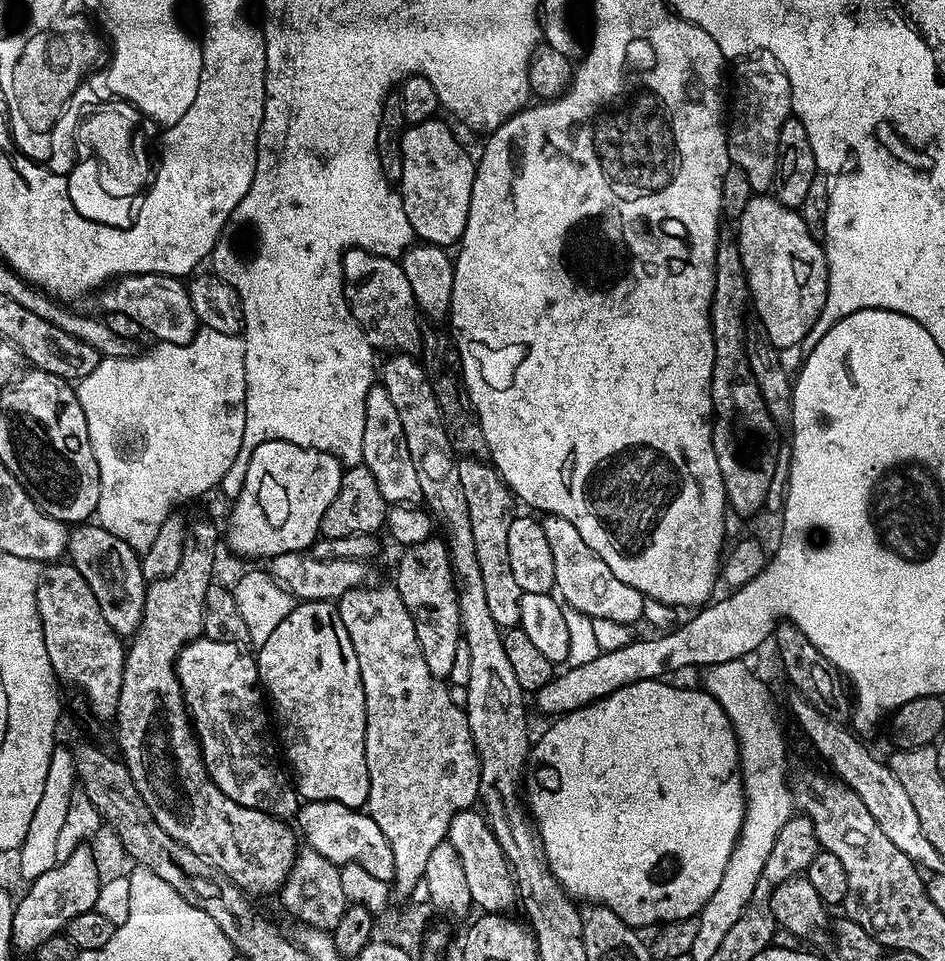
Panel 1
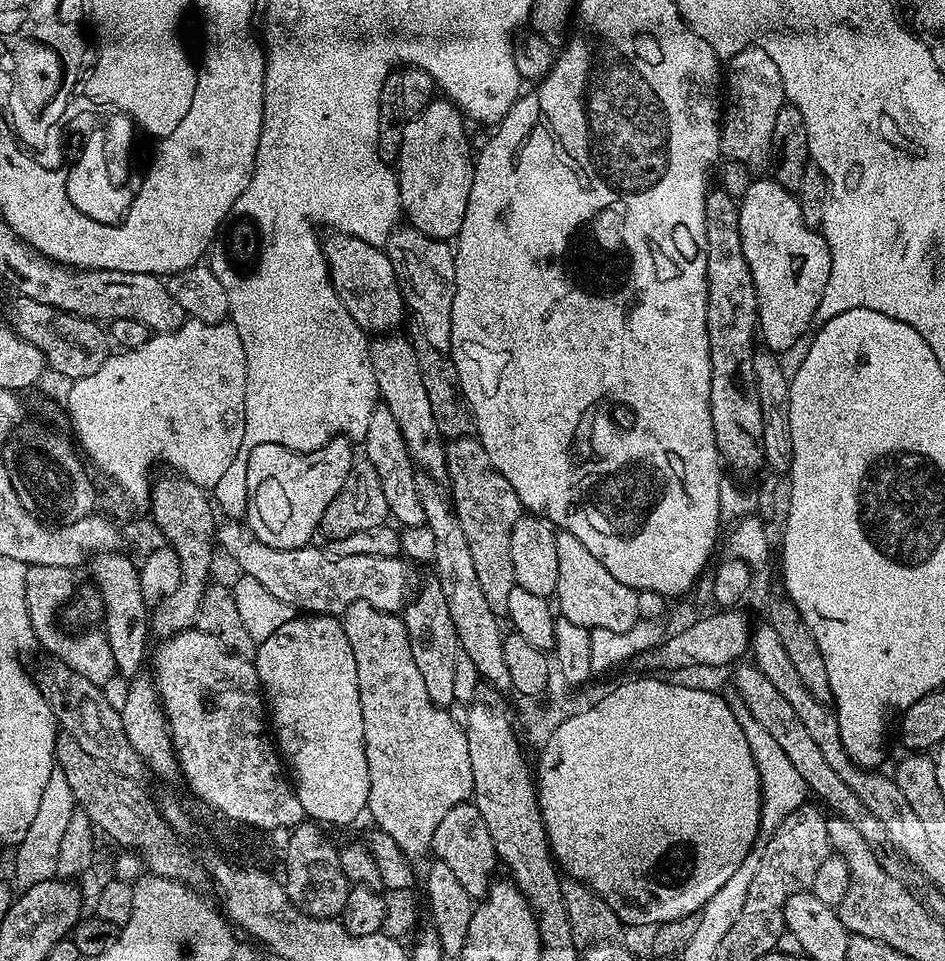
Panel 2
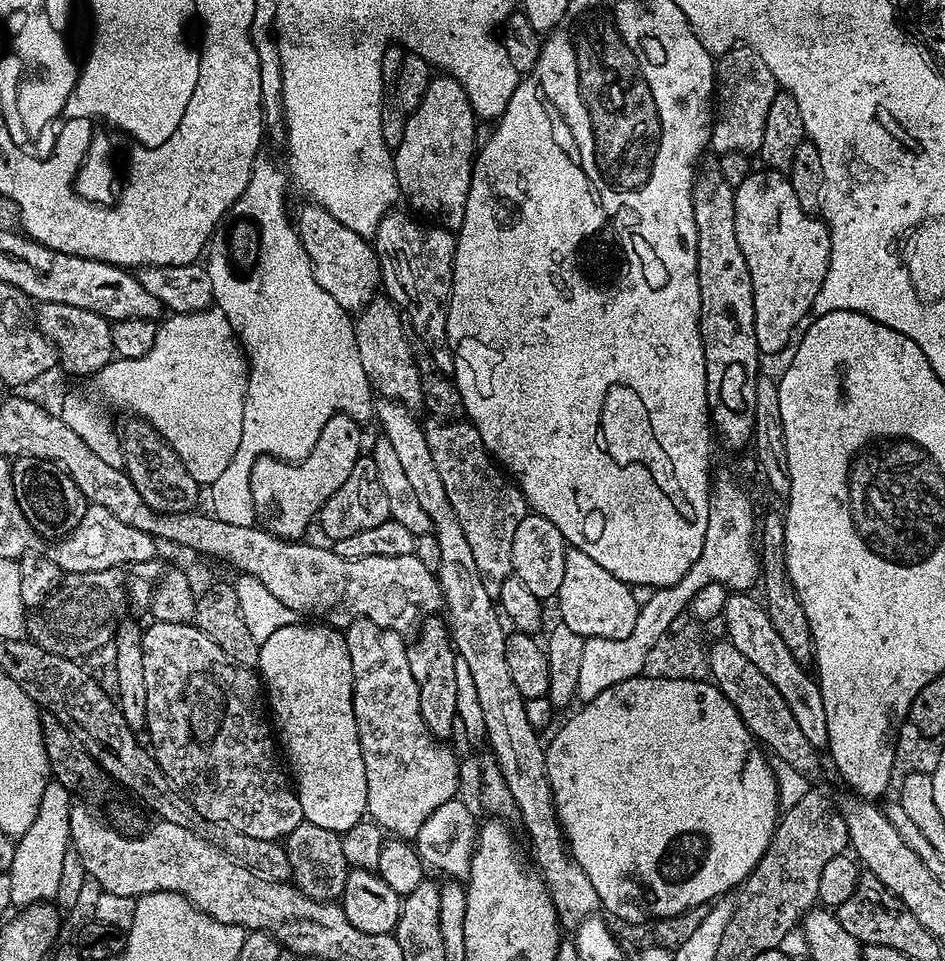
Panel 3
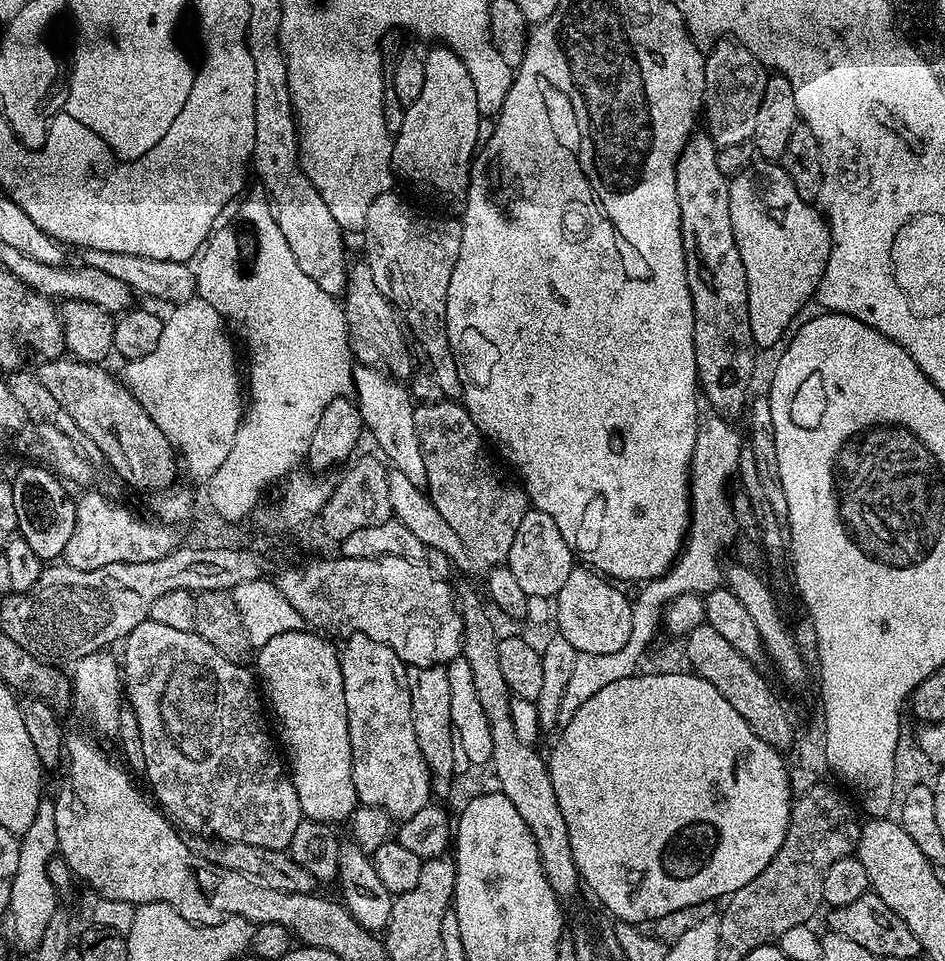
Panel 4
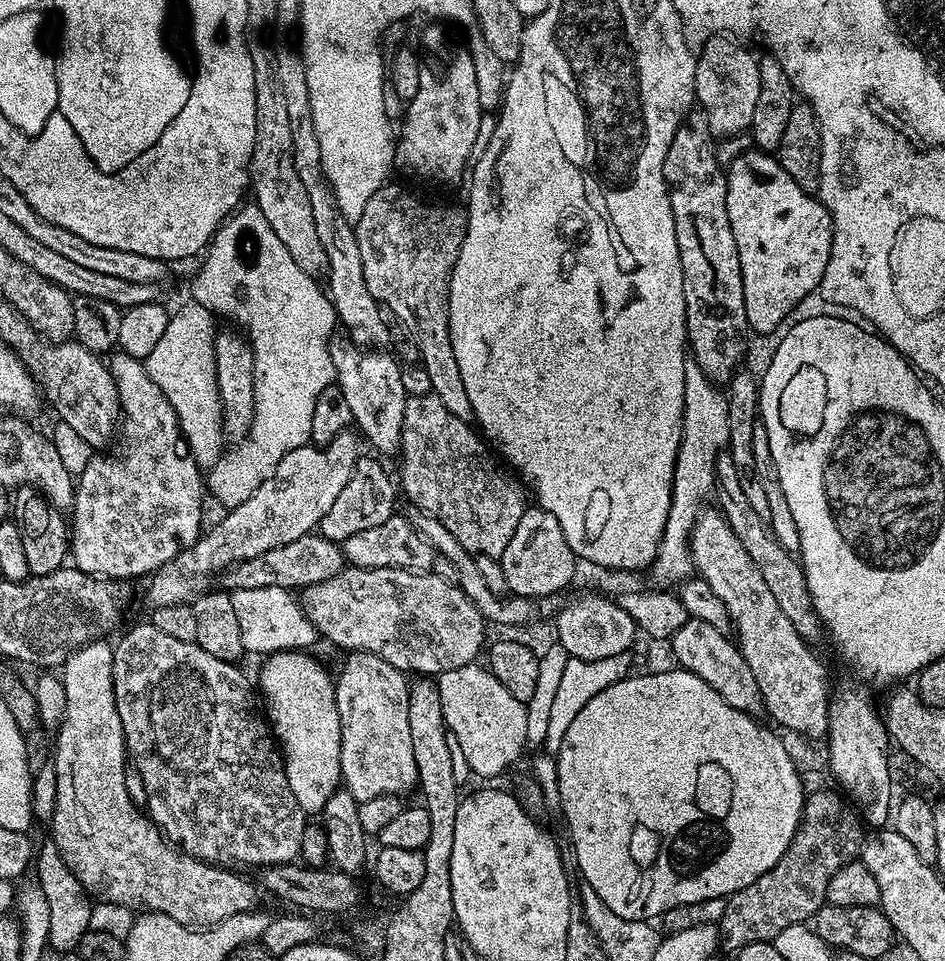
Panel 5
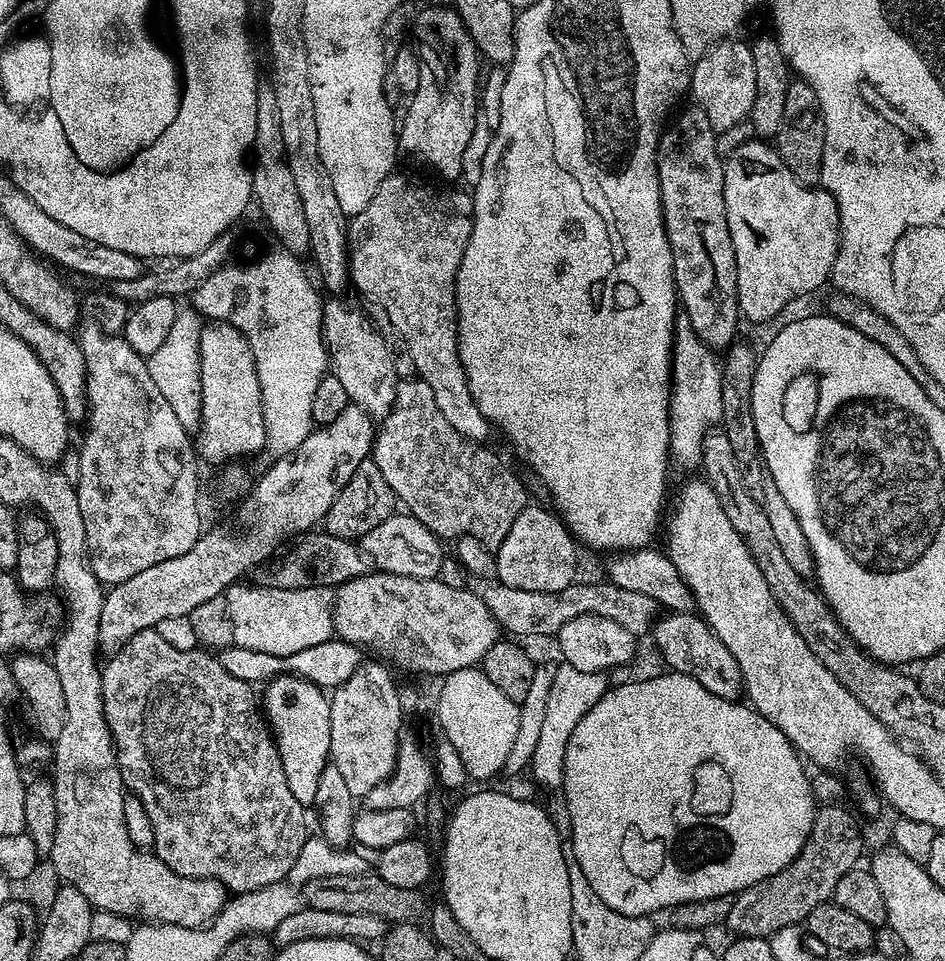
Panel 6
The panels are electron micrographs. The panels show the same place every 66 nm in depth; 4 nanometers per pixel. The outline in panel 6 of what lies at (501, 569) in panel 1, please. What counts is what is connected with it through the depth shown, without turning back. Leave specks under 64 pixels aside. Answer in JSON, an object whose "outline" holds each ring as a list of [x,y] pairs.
{"outline":[[[401,379],[396,386],[394,406],[375,433],[370,456],[376,461],[378,470],[382,470],[382,478],[386,478],[397,501],[408,507],[405,508],[407,515],[418,518],[422,526],[441,538],[473,536],[487,548],[495,550],[502,546],[506,534],[510,534],[514,518],[522,514],[530,496],[523,482],[490,449],[484,447],[488,446],[468,440],[458,434],[450,422],[446,422],[446,414],[442,414],[442,410],[438,410],[438,402],[434,402],[434,390],[430,390],[424,380]]]}

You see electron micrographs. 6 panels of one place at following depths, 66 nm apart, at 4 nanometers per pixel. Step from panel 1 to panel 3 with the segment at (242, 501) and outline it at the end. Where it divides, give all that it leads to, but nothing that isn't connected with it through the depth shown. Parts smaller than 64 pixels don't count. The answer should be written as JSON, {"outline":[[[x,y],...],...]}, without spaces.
{"outline":[[[346,415],[332,416],[322,430],[312,453],[299,462],[278,460],[275,456],[260,456],[252,467],[250,490],[256,508],[259,527],[281,540],[303,537],[308,523],[317,519],[320,507],[346,482],[354,462],[362,454],[360,448],[361,425]]]}

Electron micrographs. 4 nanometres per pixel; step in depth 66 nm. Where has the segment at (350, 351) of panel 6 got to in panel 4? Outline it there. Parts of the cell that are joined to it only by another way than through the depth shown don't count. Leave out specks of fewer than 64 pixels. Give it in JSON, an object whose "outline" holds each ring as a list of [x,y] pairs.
{"outline":[[[363,366],[353,367],[352,386],[354,403],[360,411],[367,435],[370,434],[376,439],[377,446],[381,448],[379,451],[386,457],[387,463],[393,468],[402,470],[402,474],[406,474],[410,482],[426,485],[426,462],[422,454],[422,446],[418,442],[418,426],[414,426],[417,405],[409,389],[388,373]]]}

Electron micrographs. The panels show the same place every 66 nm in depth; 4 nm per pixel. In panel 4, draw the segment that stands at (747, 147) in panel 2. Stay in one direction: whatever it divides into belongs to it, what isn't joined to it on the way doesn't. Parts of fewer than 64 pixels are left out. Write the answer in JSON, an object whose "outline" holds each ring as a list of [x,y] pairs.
{"outline":[[[716,42],[711,45],[710,51],[704,58],[702,109],[703,123],[708,123],[708,137],[717,149],[751,141],[756,129],[758,106],[762,106],[762,90],[768,81],[765,65],[745,44]]]}

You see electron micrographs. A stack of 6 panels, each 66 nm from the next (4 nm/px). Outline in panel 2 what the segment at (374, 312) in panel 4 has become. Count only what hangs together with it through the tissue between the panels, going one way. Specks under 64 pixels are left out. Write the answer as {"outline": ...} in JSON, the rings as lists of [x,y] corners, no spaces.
{"outline":[[[380,334],[369,343],[368,361],[374,370],[374,382],[378,382],[380,400],[398,418],[398,430],[406,442],[415,467],[427,475],[444,478],[448,475],[448,454],[445,437],[438,430],[434,413],[430,408],[429,395],[426,394],[422,374],[419,373],[417,345],[411,344],[400,334]]]}

